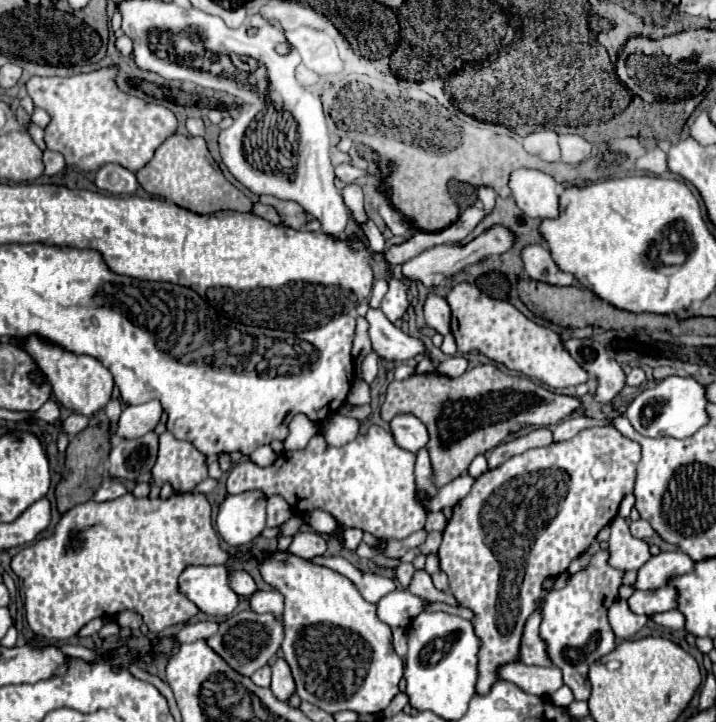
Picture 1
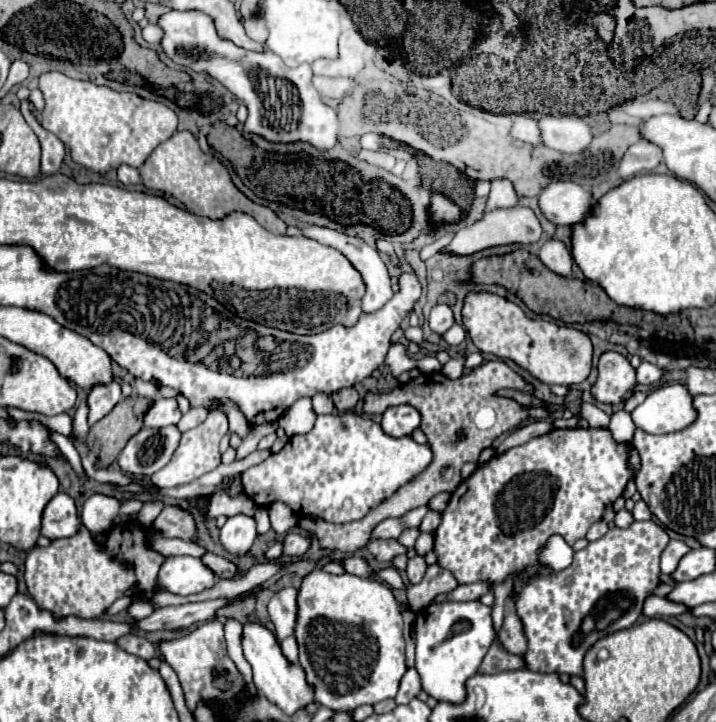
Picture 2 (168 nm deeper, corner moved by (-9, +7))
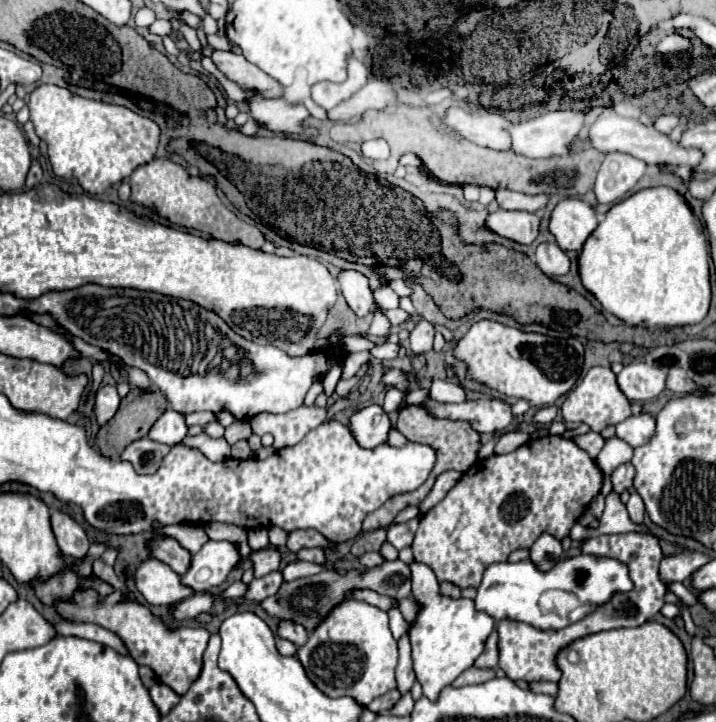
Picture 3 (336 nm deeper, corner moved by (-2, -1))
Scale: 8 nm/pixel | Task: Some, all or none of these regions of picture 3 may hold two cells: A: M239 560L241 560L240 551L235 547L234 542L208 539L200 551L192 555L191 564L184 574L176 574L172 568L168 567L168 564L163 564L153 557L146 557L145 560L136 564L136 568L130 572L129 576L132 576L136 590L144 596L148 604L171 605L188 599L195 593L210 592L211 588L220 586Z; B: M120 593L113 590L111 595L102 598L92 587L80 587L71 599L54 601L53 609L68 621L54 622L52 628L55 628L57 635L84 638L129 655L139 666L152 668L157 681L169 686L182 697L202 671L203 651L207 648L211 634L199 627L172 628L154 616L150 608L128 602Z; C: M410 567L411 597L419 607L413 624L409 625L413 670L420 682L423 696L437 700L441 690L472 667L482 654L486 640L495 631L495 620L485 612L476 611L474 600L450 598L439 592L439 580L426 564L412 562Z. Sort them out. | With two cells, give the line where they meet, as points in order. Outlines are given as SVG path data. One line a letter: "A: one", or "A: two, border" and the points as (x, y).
A: two, border (180, 575), (179, 579), (195, 592)
B: two, border (67, 621), (90, 622), (109, 629), (120, 640), (128, 654)
C: one

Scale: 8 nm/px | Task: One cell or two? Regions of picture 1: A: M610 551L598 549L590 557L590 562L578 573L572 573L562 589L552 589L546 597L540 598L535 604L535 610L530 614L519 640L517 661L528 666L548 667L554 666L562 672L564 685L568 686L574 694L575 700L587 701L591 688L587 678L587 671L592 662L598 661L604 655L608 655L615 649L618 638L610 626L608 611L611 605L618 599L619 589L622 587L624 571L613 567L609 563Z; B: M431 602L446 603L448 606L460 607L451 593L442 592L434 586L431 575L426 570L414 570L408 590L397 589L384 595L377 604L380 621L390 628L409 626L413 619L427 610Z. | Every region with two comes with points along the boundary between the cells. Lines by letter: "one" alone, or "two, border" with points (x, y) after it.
A: two, border (535, 610), (540, 619), (538, 637), (551, 665)
B: two, border (406, 590), (419, 596), (431, 601)

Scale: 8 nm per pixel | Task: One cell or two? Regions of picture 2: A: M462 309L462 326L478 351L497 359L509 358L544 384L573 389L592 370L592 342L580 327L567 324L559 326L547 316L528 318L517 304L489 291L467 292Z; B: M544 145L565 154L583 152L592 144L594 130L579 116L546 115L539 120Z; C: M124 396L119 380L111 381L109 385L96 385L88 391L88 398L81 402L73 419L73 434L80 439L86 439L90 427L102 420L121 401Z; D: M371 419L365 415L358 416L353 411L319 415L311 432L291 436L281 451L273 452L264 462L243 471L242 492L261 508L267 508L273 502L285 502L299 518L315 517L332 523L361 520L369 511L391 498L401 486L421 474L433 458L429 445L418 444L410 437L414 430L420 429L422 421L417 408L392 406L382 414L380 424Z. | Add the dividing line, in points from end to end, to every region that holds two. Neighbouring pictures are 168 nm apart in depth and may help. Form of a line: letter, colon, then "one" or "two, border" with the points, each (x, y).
A: one
B: one
C: two, border (85, 400), (88, 410), (87, 423), (89, 427)
D: two, border (380, 424), (382, 429), (389, 435), (397, 437), (402, 435), (409, 436)

